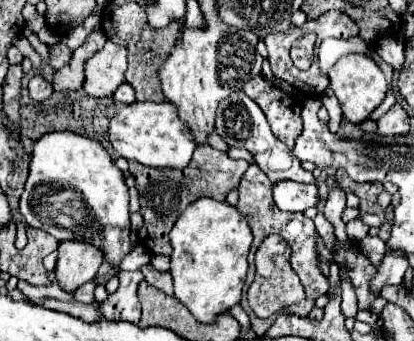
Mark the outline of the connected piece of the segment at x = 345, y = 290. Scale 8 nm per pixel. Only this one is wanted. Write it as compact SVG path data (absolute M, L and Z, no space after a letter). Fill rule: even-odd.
M342 271L342 305L340 305L340 309L344 311L344 317L356 317L356 313L358 313L356 293L354 293L354 287L350 285L350 279L346 277L346 271Z

